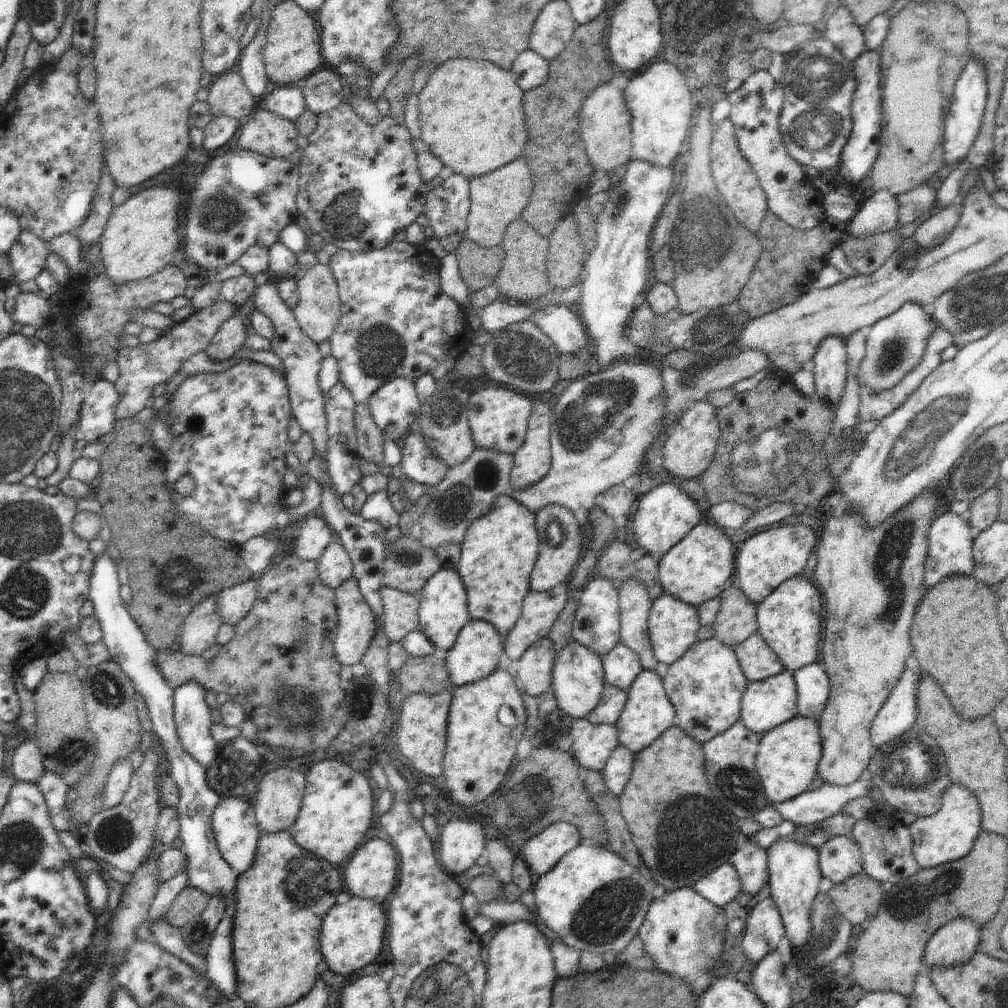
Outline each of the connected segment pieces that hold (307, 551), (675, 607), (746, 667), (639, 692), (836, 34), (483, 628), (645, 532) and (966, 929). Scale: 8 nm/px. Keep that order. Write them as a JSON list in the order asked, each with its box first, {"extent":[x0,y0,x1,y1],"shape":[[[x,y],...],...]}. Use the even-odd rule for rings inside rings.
[{"extent":[291,513,332,561],"shape":[[[315,513],[302,522],[291,552],[300,560],[319,561],[332,542],[330,526],[319,513]]]},{"extent":[647,593,700,667],"shape":[[[664,593],[653,602],[647,621],[648,635],[656,660],[670,667],[697,642],[696,634],[700,628],[700,616],[696,606]]]},{"extent":[735,633,785,683],"shape":[[[759,633],[744,640],[735,649],[735,654],[749,683],[765,680],[785,671],[780,658],[777,658]]]},{"extent":[616,670,675,755],"shape":[[[642,670],[627,691],[628,699],[616,722],[619,745],[636,755],[673,726],[675,709],[663,688],[663,680],[654,670]]]},{"extent":[823,4,866,62],"shape":[[[843,4],[833,11],[832,17],[823,28],[823,36],[849,62],[853,62],[866,51],[863,28],[854,22],[850,10]]]},{"extent":[445,619,504,688],"shape":[[[470,619],[460,630],[454,646],[448,650],[445,662],[449,673],[449,681],[453,688],[464,684],[474,684],[478,680],[488,678],[496,668],[499,668],[500,658],[504,654],[504,638],[498,635],[496,628],[484,620]]]},{"extent":[631,484,702,557],"shape":[[[660,484],[650,493],[644,495],[638,504],[631,525],[634,538],[642,548],[646,548],[647,555],[664,557],[672,546],[676,546],[692,528],[701,520],[702,509],[686,492],[676,484]]]},{"extent":[922,918,983,971],"shape":[[[956,918],[942,926],[928,942],[922,963],[924,971],[932,966],[963,966],[968,964],[980,944],[983,925],[972,918]]]}]

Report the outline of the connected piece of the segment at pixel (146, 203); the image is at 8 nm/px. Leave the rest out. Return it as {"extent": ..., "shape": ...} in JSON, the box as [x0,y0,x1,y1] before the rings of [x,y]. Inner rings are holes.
{"extent":[100,186,182,286],"shape":[[[154,186],[130,196],[124,204],[115,206],[104,228],[101,240],[100,258],[105,275],[112,278],[116,286],[148,278],[172,264],[180,243],[176,229],[178,208],[182,204],[182,192],[178,186]]]}

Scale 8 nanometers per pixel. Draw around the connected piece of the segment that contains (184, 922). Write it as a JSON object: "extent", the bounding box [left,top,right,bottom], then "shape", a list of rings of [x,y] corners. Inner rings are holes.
{"extent":[165,886,210,929],"shape":[[[186,886],[174,898],[165,920],[171,926],[182,929],[188,925],[192,918],[204,913],[210,898],[206,892],[202,892],[198,888],[192,888],[192,886]]]}

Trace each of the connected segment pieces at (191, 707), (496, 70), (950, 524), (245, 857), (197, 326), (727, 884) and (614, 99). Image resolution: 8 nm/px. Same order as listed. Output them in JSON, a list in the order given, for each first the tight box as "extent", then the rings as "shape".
[{"extent":[173,680,217,765],"shape":[[[190,680],[180,687],[174,688],[173,696],[173,716],[176,724],[176,734],[180,740],[180,746],[196,760],[202,764],[208,765],[212,762],[212,758],[216,756],[217,744],[212,738],[210,730],[212,730],[211,709],[206,703],[206,690],[196,680]]]},{"extent":[417,57,528,180],"shape":[[[460,57],[448,60],[448,62],[438,67],[436,72],[430,76],[430,80],[426,82],[426,85],[417,96],[419,99],[420,112],[420,140],[430,146],[432,154],[434,154],[436,158],[440,158],[444,167],[452,168],[454,173],[460,174],[468,180],[483,176],[484,174],[489,174],[502,166],[506,166],[506,164],[509,164],[512,160],[521,157],[521,154],[524,151],[524,146],[527,146],[528,144],[528,122],[526,114],[524,114],[522,90],[520,89],[520,86],[516,84],[511,71],[503,70],[492,62],[464,59]]]},{"extent":[924,511,974,590],"shape":[[[950,511],[936,518],[932,528],[928,530],[928,556],[926,556],[926,574],[924,574],[924,589],[930,590],[942,578],[948,578],[952,574],[973,577],[974,558],[973,542],[970,522],[967,516],[954,514]]]},{"extent":[212,796,262,874],"shape":[[[231,796],[221,799],[212,814],[212,828],[221,858],[236,874],[242,874],[252,866],[257,850],[257,843],[262,832],[258,830],[252,800]]]},{"extent":[114,301,238,421],"shape":[[[215,301],[211,306],[198,310],[188,320],[174,324],[168,328],[158,340],[150,344],[139,344],[134,348],[120,348],[116,363],[120,368],[114,386],[119,400],[115,413],[115,421],[134,417],[141,412],[152,395],[152,390],[160,384],[168,383],[172,376],[184,366],[188,358],[208,349],[212,338],[220,326],[238,312],[238,307],[229,301]]]},{"extent":[691,862,742,907],"shape":[[[730,862],[716,868],[691,888],[718,907],[727,906],[742,893],[740,878]]]},{"extent":[579,82,632,171],"shape":[[[612,82],[598,86],[584,102],[579,111],[579,128],[585,145],[585,154],[594,170],[623,171],[631,162],[631,120],[632,114],[623,98],[624,90],[615,87]]]}]

